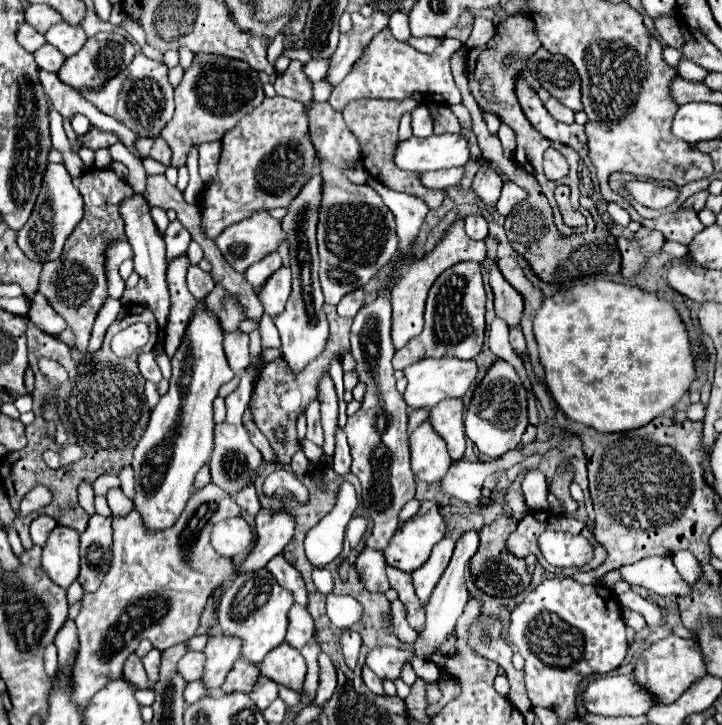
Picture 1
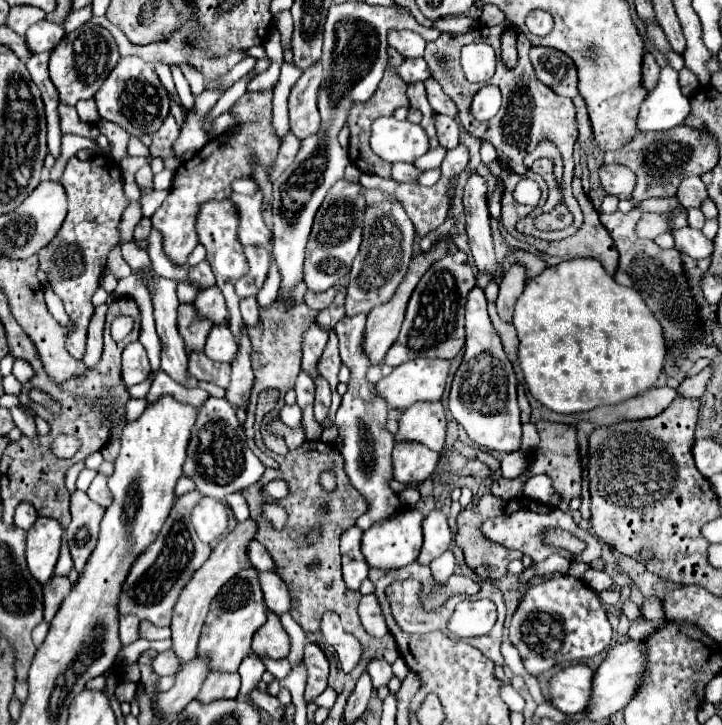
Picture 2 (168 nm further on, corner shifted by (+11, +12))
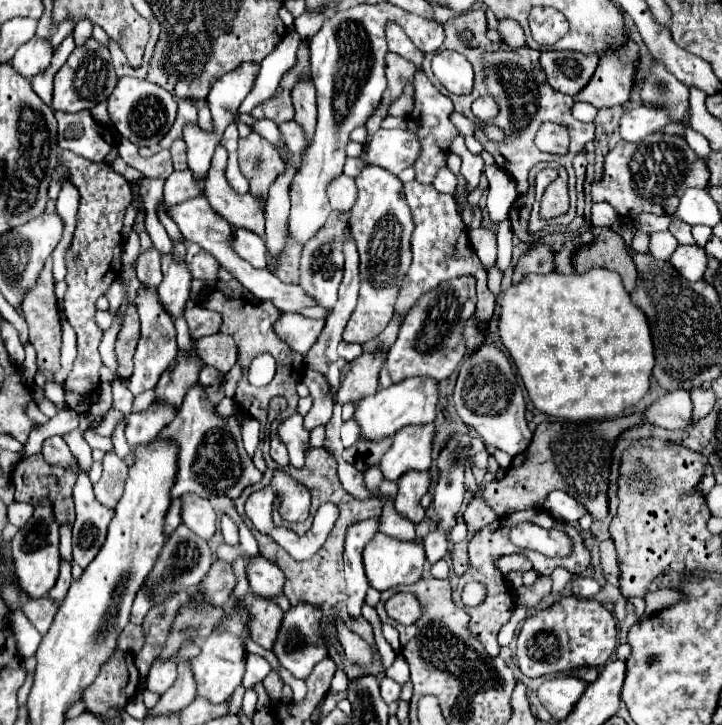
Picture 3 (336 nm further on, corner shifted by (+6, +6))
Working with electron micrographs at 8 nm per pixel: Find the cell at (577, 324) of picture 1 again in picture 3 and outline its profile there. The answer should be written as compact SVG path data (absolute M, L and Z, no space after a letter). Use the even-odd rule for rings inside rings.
M594 268L588 270L584 274L526 274L526 278L522 278L522 282L512 284L506 294L500 298L500 320L498 320L498 336L500 342L504 344L504 348L508 350L510 358L516 364L516 370L526 386L526 392L534 404L536 410L558 418L558 420L568 420L568 422L582 422L582 420L610 420L620 416L628 406L638 404L644 394L650 388L650 376L652 376L652 368L654 368L654 348L652 348L652 338L650 338L650 328L646 322L646 316L642 316L642 310L638 310L632 300L630 294L624 290L622 280L618 274L614 274L612 270L606 268Z

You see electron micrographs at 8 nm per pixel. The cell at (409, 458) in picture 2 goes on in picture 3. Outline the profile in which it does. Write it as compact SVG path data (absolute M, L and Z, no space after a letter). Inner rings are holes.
M406 472L402 480L398 480L398 494L394 498L394 508L402 518L410 518L410 522L420 524L426 516L426 510L420 504L420 498L428 492L430 472Z

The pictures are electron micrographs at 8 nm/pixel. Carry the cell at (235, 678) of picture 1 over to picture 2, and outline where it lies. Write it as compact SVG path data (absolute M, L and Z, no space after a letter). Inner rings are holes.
M209 672L199 692L201 702L213 702L217 698L235 698L239 694L241 676L237 672Z

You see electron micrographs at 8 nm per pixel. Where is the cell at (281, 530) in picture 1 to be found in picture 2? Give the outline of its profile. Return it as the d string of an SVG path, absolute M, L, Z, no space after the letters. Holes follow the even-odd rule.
M247 518L245 522L239 522L235 526L233 532L229 532L211 552L211 556L207 558L207 562L193 574L193 578L189 580L189 584L183 588L175 610L173 610L173 622L171 622L171 632L173 632L173 650L175 654L181 658L181 664L195 658L197 656L197 640L199 640L199 632L201 626L205 622L205 616L209 612L209 604L211 600L217 596L219 588L231 578L235 576L239 570L249 568L249 556L247 556L247 546L249 542L255 538L257 534L257 522Z

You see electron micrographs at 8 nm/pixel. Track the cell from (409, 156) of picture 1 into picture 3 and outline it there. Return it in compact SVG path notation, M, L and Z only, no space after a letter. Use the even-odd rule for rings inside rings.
M380 128L364 146L360 160L368 166L380 166L392 174L400 174L404 168L414 164L418 152L420 142L416 134L410 134L408 130Z

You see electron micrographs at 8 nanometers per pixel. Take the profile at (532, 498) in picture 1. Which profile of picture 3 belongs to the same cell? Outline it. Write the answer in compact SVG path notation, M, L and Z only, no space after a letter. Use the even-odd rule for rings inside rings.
M556 490L550 492L544 508L554 514L554 518L562 520L562 522L578 522L586 512L586 508L582 504L578 504L574 498L570 498L566 492Z

